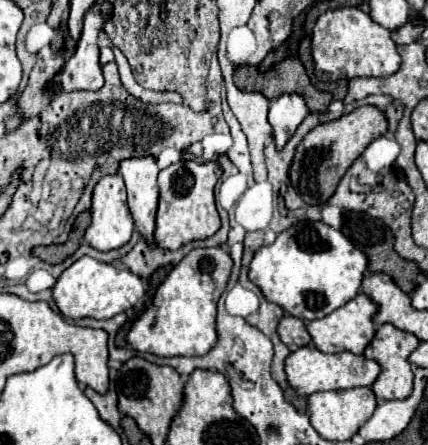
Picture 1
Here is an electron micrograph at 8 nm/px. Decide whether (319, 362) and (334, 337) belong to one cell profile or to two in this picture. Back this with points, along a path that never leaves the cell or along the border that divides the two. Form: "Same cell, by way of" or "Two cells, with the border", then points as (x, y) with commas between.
Two cells, with the border (313, 343), (320, 351), (322, 351), (322, 353), (334, 354), (349, 351), (350, 353), (355, 353), (358, 355), (364, 354)

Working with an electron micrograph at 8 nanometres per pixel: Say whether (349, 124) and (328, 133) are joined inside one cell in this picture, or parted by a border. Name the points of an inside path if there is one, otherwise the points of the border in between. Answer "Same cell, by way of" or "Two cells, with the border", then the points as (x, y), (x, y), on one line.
Same cell, by way of (340, 132)

